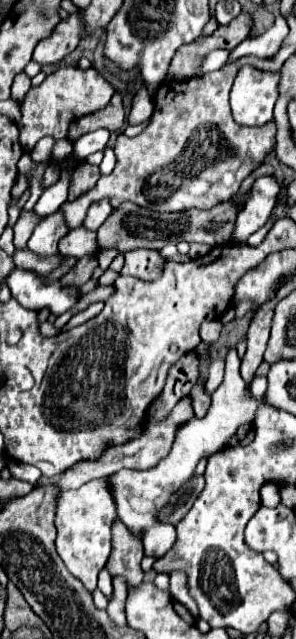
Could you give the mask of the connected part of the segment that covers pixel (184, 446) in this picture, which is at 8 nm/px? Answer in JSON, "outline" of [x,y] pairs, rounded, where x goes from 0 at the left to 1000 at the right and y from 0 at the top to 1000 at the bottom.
{"outline":[[[777,543],[764,552],[764,587],[750,603],[716,615],[716,637],[689,656],[642,656],[595,681],[595,690],[581,696],[581,706],[514,734],[500,737],[439,737],[412,734],[372,746],[372,772],[378,781],[399,793],[399,809],[419,815],[419,822],[453,834],[480,837],[480,853],[486,853],[486,869],[514,872],[547,872],[561,862],[588,853],[588,822],[554,822],[534,818],[534,800],[561,790],[561,781],[628,750],[655,740],[655,731],[682,715],[723,712],[736,703],[750,703],[770,687],[797,678],[797,671],[824,662],[851,662],[865,643],[865,624],[851,615],[824,609],[824,593],[811,590],[811,565],[797,556],[797,546]]]}

